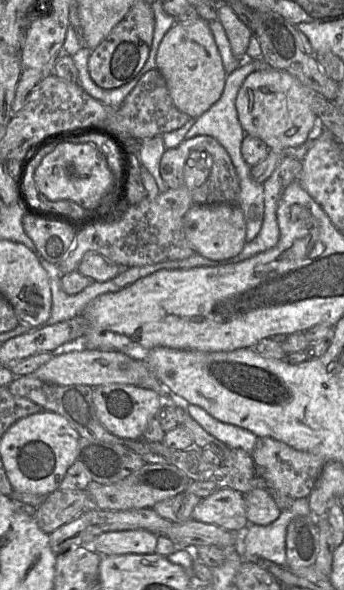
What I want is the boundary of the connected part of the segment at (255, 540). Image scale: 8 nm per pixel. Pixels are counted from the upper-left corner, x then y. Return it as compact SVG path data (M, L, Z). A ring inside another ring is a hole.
M297 498L292 506L281 511L279 517L269 525L248 524L246 530L240 534L241 555L244 560L256 562L259 559L266 559L278 565L286 565L286 531L288 524L298 516L311 515L309 499Z

